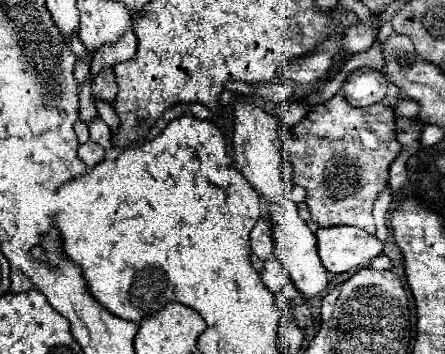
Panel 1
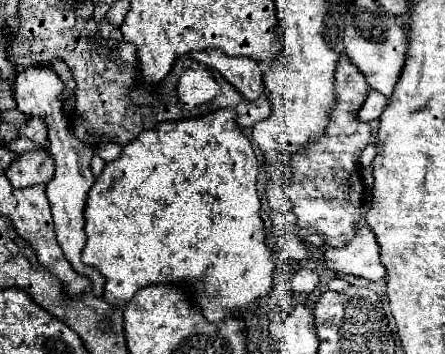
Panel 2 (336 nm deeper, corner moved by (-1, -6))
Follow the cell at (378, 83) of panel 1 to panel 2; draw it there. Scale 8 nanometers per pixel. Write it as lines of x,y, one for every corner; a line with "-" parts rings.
369,91
361,111
359,111
359,119
365,119
365,121
373,121
377,119
387,107
387,99
379,93
379,91

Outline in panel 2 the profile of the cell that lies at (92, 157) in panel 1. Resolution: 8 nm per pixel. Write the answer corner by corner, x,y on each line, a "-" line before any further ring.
41,149
23,153
15,163
7,167
7,177
15,187
49,183
53,179
53,173
53,157
43,157

